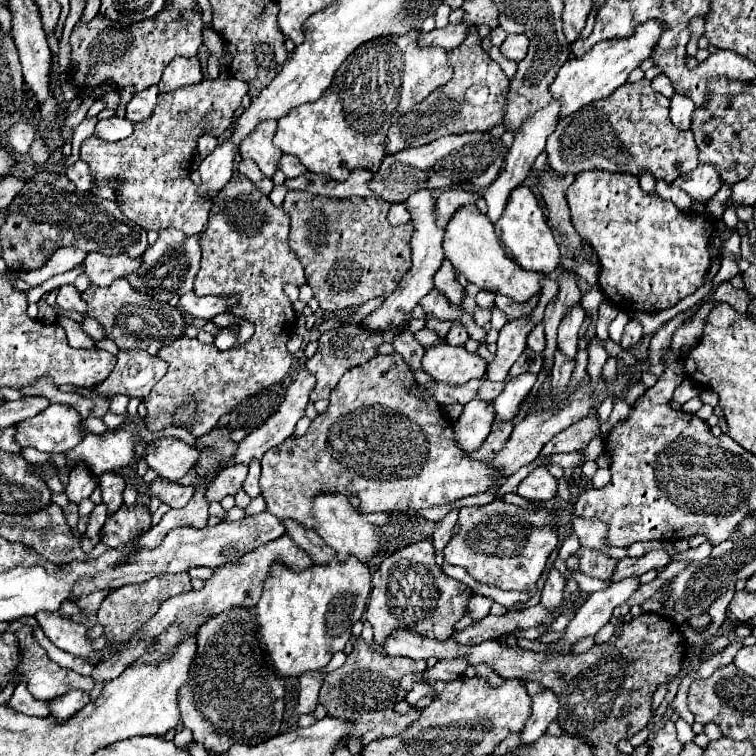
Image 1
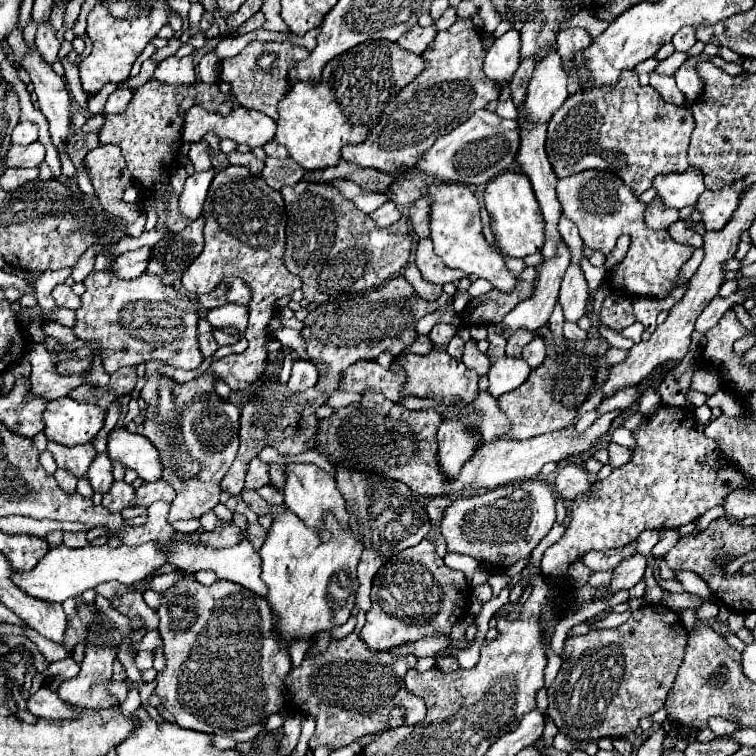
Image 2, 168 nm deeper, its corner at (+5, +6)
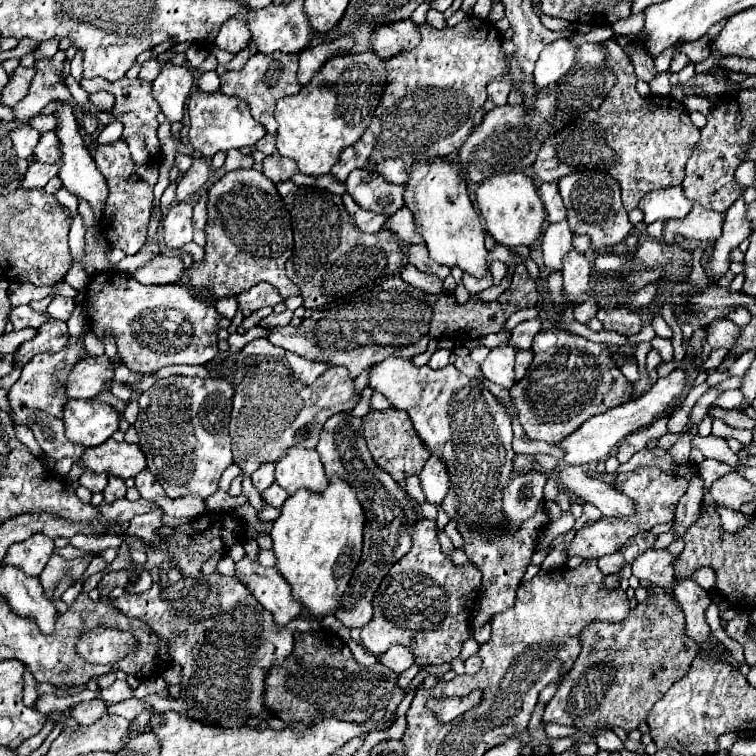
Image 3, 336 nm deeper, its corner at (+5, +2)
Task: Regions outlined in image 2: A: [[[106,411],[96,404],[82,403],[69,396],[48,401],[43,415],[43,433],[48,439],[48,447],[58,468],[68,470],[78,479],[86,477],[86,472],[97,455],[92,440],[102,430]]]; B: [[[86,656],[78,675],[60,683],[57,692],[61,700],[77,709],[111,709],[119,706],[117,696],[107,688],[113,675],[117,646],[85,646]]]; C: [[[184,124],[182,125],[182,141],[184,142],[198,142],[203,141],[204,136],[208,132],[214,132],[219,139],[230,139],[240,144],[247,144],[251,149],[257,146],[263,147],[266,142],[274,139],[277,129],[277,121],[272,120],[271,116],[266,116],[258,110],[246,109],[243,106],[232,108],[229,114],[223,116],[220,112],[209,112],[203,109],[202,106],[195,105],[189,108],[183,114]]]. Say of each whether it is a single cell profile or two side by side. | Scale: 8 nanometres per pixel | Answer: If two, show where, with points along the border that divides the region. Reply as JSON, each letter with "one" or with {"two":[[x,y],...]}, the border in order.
{"A":{"two":[[48,439],[53,439],[68,446],[91,441]]},"B":"one","C":"one"}

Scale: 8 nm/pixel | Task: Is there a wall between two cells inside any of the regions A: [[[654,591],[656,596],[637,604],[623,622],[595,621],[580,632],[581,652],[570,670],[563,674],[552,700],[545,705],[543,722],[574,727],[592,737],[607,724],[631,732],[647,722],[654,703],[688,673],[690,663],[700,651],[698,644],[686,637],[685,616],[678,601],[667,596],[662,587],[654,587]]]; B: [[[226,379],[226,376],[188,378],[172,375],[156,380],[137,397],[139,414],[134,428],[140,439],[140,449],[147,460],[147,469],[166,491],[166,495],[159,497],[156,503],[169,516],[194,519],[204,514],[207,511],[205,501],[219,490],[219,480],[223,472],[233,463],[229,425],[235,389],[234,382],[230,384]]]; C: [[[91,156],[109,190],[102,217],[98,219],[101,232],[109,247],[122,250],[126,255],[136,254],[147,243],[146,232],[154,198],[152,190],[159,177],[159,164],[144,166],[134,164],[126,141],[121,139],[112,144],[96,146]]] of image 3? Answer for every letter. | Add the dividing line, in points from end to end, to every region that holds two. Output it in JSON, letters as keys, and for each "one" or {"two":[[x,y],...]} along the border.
{"A":"one","B":{"two":[[166,495],[181,497],[197,493],[205,500]]},"C":"one"}

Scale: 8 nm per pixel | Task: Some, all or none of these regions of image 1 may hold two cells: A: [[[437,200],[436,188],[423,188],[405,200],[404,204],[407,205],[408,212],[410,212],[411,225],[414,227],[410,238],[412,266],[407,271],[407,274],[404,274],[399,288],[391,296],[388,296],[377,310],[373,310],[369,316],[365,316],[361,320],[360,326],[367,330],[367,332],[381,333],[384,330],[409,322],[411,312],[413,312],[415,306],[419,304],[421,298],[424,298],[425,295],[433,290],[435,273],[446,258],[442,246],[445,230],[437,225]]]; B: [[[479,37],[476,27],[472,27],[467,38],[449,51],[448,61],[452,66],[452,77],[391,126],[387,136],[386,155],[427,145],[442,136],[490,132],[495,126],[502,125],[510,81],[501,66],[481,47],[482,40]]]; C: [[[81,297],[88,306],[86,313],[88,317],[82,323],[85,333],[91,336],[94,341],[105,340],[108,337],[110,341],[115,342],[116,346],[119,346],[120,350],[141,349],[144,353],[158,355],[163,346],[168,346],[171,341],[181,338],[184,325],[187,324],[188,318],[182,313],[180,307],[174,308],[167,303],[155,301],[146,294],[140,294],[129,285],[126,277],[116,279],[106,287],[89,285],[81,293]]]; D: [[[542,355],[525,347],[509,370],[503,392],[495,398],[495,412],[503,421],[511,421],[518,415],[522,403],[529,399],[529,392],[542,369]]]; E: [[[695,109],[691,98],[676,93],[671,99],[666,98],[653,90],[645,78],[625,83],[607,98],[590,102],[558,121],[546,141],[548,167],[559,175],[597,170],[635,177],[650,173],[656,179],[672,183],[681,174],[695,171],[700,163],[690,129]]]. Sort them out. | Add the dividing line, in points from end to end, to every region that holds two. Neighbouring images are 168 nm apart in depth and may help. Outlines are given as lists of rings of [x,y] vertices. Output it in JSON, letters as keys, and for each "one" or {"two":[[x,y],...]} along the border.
{"A":"one","B":"one","C":{"two":[[88,317],[94,317],[108,336]]},"D":{"two":[[536,375],[525,372],[509,378]]},"E":{"two":[[670,99],[670,121],[680,129],[689,129]]}}

